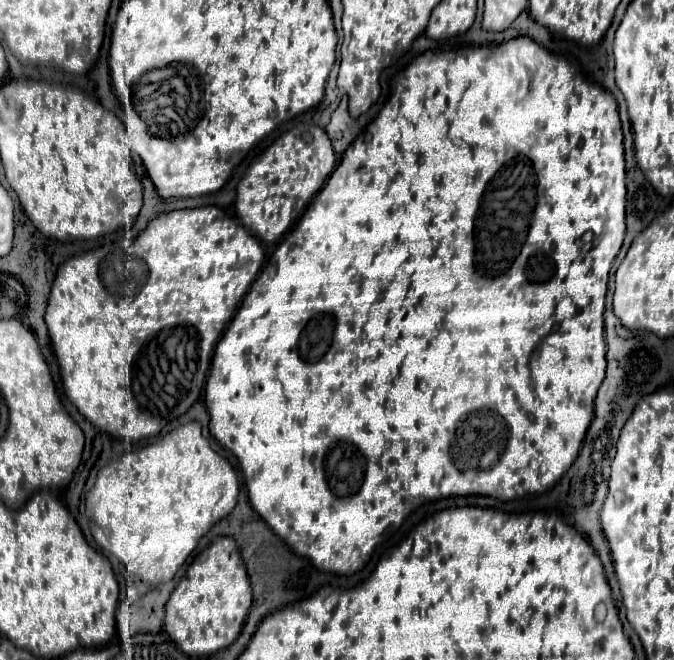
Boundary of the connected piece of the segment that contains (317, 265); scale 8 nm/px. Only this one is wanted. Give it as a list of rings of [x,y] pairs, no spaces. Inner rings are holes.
[[[516,37],[510,41],[504,41],[500,45],[480,45],[480,47],[462,47],[452,51],[424,51],[420,53],[392,83],[392,93],[388,101],[384,103],[378,117],[352,141],[352,145],[344,151],[342,161],[326,181],[324,189],[314,197],[314,201],[308,205],[306,213],[298,219],[292,231],[284,237],[284,241],[278,245],[274,255],[268,259],[266,267],[258,275],[256,283],[252,283],[248,295],[244,297],[238,313],[234,315],[232,323],[228,325],[226,333],[222,335],[220,343],[216,345],[216,353],[212,359],[212,369],[206,381],[206,407],[210,413],[210,433],[212,437],[222,443],[226,449],[230,449],[242,467],[242,473],[246,477],[246,489],[250,503],[254,511],[278,533],[288,547],[292,547],[298,555],[304,555],[312,559],[316,569],[320,571],[332,571],[340,575],[352,575],[358,571],[372,555],[376,545],[380,543],[382,533],[386,527],[394,525],[400,527],[406,515],[424,501],[434,501],[440,497],[450,495],[490,495],[498,499],[518,499],[526,493],[542,493],[550,487],[554,487],[560,477],[570,469],[574,463],[586,429],[594,415],[594,397],[596,391],[604,379],[606,373],[606,341],[604,341],[604,303],[606,303],[606,291],[608,291],[608,273],[612,267],[614,257],[618,255],[624,239],[624,205],[626,205],[626,169],[624,169],[623,132],[618,107],[614,95],[610,95],[600,83],[588,81],[580,67],[572,65],[571,59],[546,51],[542,45],[538,45],[530,37]],[[336,447],[336,495],[334,489],[328,483],[326,473],[326,461],[330,451]]]

